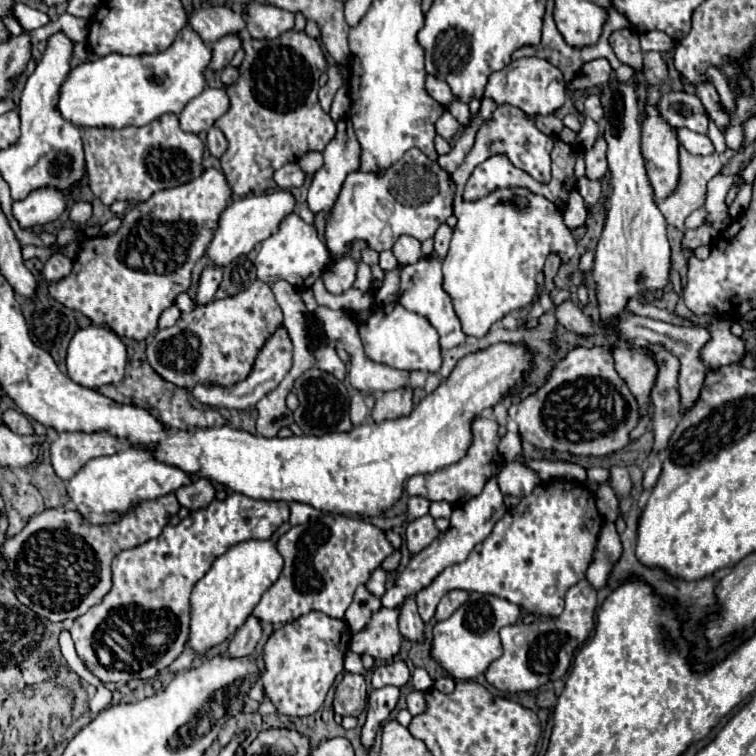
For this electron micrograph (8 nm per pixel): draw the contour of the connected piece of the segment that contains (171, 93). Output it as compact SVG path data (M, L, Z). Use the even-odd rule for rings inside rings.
M185 26L177 34L173 44L175 46L171 48L175 52L165 50L159 54L143 56L109 54L95 62L83 62L75 66L61 86L61 98L57 106L59 112L63 114L63 118L81 128L145 126L167 112L181 114L185 104L207 88L205 74L211 62L211 48L191 26ZM157 56L165 56L165 64L157 62Z

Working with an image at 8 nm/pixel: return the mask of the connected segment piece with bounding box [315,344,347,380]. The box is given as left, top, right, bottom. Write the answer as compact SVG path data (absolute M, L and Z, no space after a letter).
M329 344L325 348L317 348L315 350L315 358L317 358L317 366L323 372L331 372L337 380L345 380L347 370L345 370L345 364L339 360L333 344Z

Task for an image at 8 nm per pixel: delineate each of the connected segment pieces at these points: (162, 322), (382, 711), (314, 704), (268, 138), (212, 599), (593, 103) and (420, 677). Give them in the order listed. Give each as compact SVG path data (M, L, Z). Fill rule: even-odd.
M177 306L167 308L167 310L163 312L163 316L159 318L159 328L171 328L171 326L179 320L179 316L181 316L181 310L179 310Z
M387 686L387 688L381 688L381 690L373 690L373 694L369 696L367 722L365 722L363 732L361 732L361 742L367 748L371 748L377 730L389 718L389 714L393 712L393 708L397 706L399 696L401 696L401 690L395 688L395 686Z
M309 612L277 630L263 648L265 672L261 676L267 698L279 714L309 716L319 710L337 674L343 672L345 654L349 650L351 630L345 620L331 618L323 612Z
M291 30L275 40L245 40L243 32L243 50L245 60L239 66L239 80L233 86L223 86L225 92L231 94L231 108L215 122L215 126L225 134L229 142L227 152L221 156L221 168L235 196L275 190L275 170L291 160L299 160L299 156L307 152L323 152L323 148L335 138L335 122L329 114L323 112L317 98L319 86L315 86L315 80L319 80L319 76L327 70L327 60L321 44L315 38L307 36L305 32Z
M245 540L231 546L219 556L211 570L195 584L191 594L191 638L189 644L197 652L207 652L211 646L221 644L225 638L247 620L253 608L259 604L263 592L275 584L283 570L283 558L279 556L273 540Z
M597 94L587 96L587 100L585 100L585 114L591 116L595 122L601 120L601 116L603 116L603 106L601 106L601 100L599 100Z
M417 668L417 670L413 672L413 686L415 686L415 690L421 690L421 692L425 692L425 690L429 690L429 688L433 686L433 680L429 678L427 670Z

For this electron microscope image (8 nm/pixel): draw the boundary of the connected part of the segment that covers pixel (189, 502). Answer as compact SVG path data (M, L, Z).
M199 476L193 480L193 484L179 488L175 492L175 496L181 506L185 506L189 510L197 510L197 508L209 506L209 502L215 498L215 488L213 488L211 480Z

